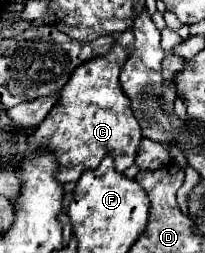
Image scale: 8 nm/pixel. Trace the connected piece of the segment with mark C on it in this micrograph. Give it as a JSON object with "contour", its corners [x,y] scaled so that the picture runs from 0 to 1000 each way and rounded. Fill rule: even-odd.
{"contour":[[[556,178],[546,209],[390,257],[293,360],[293,399],[166,510],[166,581],[244,597],[283,628],[293,668],[273,676],[273,708],[293,723],[371,715],[400,676],[468,668],[517,613],[556,628],[566,676],[585,684],[654,644],[693,534],[683,494],[634,439],[634,399],[576,320],[585,257],[605,257],[615,233],[615,202],[585,178]]]}

